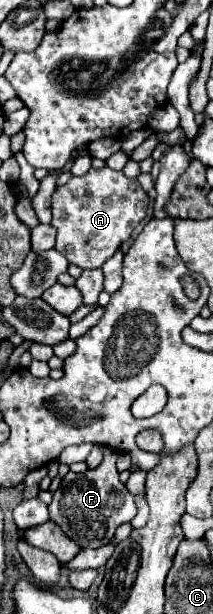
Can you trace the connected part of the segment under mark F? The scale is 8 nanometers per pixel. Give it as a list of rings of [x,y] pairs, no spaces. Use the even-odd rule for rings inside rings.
[[[104,448],[104,460],[98,468],[86,470],[84,474],[68,472],[62,478],[60,488],[54,492],[52,504],[48,506],[50,520],[62,528],[62,532],[76,542],[80,548],[102,548],[112,542],[116,528],[130,522],[136,516],[134,496],[128,492],[126,484],[120,482],[116,470],[118,452]]]

